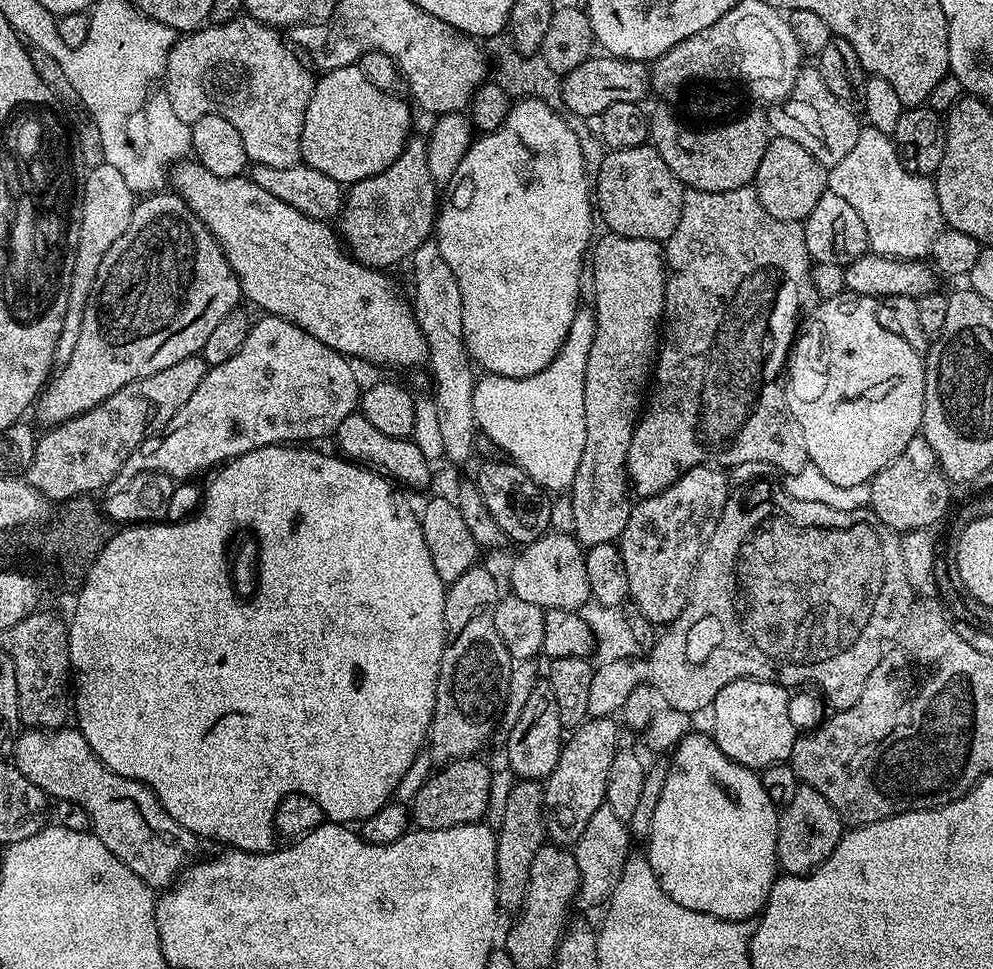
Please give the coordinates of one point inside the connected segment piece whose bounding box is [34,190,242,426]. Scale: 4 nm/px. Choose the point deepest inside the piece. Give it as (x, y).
(161, 289)

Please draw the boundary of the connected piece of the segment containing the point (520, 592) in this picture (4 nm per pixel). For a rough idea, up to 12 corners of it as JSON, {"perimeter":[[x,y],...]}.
{"perimeter":[[552,530],[510,568],[511,595],[550,608],[589,603],[586,552]]}

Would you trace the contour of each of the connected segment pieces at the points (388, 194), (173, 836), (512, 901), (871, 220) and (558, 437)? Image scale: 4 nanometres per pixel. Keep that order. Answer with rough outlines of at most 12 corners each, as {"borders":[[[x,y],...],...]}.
{"borders":[[[425,141],[351,185],[338,217],[370,268],[405,263],[433,231]],[[72,726],[16,737],[16,769],[149,888],[176,883],[198,838]],[[517,779],[495,829],[496,903],[519,910],[545,843],[544,784]],[[861,127],[828,168],[875,255],[923,261],[942,227],[935,183]],[[596,313],[556,357],[483,375],[476,423],[545,493],[567,493],[586,445]]]}

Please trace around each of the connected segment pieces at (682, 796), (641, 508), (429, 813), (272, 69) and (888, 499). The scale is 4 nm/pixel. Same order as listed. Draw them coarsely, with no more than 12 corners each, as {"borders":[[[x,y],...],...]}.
{"borders":[[[692,730],[646,855],[678,906],[752,920],[778,875],[759,775]],[[692,468],[633,507],[618,547],[631,603],[682,614],[730,485]],[[480,758],[433,771],[410,801],[417,829],[481,823],[493,769]],[[247,14],[181,35],[164,89],[252,164],[302,160],[317,77]],[[915,436],[870,487],[897,534],[949,515],[950,481]]]}

